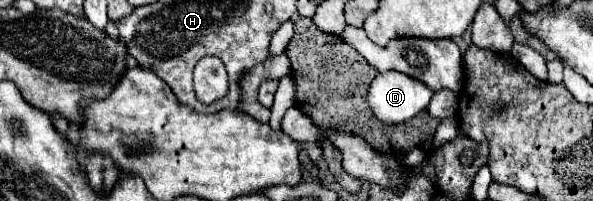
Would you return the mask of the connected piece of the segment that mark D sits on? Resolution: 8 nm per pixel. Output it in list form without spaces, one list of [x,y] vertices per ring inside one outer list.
[[[382,72],[370,86],[368,102],[378,120],[386,124],[406,122],[426,110],[432,98],[430,88],[400,72]]]

